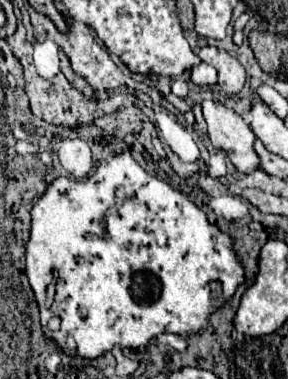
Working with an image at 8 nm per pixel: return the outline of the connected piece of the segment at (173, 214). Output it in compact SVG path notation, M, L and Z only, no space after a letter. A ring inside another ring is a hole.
M129 151L117 153L113 157L101 159L97 165L97 171L87 177L85 181L75 181L69 177L57 177L55 181L49 183L49 187L45 189L43 197L33 205L31 209L31 237L25 249L27 255L27 267L25 267L25 275L31 283L31 289L35 293L35 299L39 306L39 315L43 333L47 339L55 341L61 349L65 347L65 337L71 333L75 337L77 343L77 353L83 359L97 359L109 351L113 351L113 347L121 347L121 349L133 349L133 351L141 351L149 345L151 339L155 339L161 333L175 333L181 337L189 337L193 333L201 333L203 327L209 325L209 317L223 305L227 303L239 285L245 283L245 269L243 263L235 251L235 241L223 233L217 225L211 225L207 221L207 215L181 191L173 189L169 183L165 183L163 179L157 179L155 175L149 175L133 157ZM59 271L59 281L57 285L61 287L61 329L51 331L48 329L48 321L52 316L49 309L45 308L46 291L48 285L53 281L53 272Z

